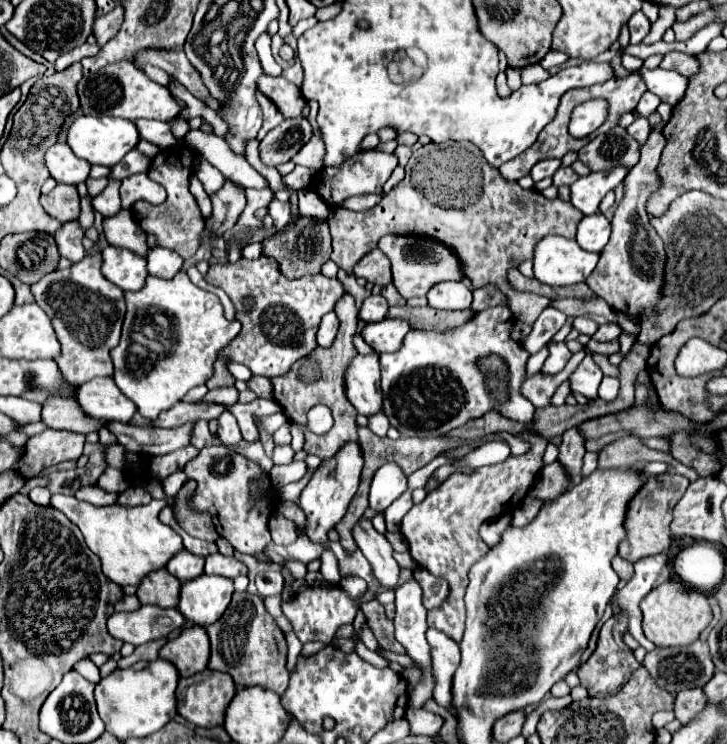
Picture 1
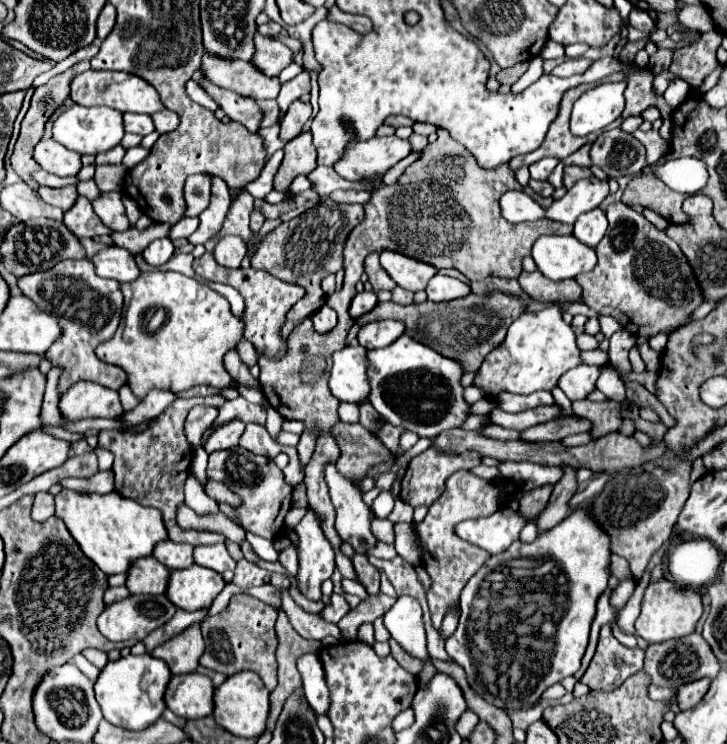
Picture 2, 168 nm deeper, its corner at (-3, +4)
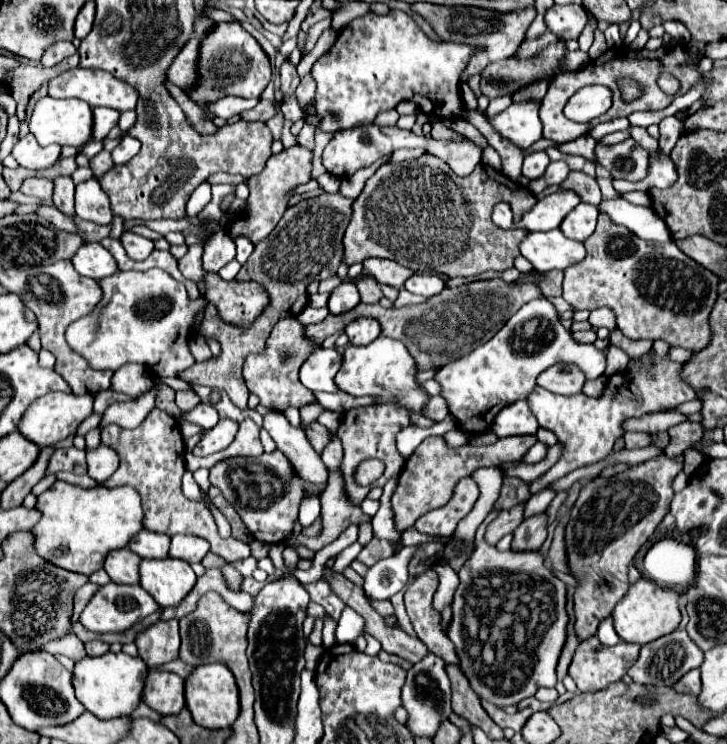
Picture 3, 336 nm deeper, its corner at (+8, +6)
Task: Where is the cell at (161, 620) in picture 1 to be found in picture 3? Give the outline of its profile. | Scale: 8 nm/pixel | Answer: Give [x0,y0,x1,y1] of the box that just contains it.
[79,582,157,634]

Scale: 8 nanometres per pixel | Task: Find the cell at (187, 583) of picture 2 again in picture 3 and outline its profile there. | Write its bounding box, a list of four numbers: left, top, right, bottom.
[139,558,197,608]

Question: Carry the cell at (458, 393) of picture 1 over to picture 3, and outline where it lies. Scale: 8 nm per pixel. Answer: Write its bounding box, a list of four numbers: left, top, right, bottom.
[335,336,429,416]

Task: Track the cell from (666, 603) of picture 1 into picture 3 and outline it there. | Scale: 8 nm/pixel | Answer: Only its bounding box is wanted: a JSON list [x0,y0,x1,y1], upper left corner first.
[613,578,681,644]

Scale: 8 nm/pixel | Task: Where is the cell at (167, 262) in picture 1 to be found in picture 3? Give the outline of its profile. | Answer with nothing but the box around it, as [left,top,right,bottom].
[121,232,155,260]

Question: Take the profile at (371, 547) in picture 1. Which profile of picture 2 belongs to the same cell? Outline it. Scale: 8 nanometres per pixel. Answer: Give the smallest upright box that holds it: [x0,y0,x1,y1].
[324,462,376,552]

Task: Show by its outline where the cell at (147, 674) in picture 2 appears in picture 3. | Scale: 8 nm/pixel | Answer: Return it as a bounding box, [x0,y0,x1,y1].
[73,652,149,720]

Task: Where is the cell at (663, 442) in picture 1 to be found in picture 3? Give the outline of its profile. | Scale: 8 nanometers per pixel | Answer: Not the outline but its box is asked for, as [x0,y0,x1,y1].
[521,442,549,462]

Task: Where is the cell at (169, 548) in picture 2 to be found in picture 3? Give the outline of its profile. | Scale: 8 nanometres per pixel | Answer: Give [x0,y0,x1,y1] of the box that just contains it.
[129,530,171,560]

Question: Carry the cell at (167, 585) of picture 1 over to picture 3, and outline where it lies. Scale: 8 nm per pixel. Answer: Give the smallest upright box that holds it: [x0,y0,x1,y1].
[105,548,141,584]

